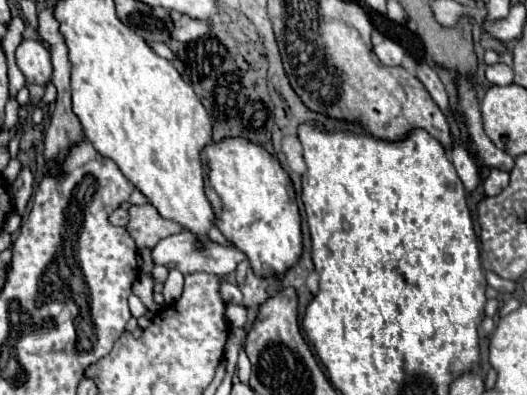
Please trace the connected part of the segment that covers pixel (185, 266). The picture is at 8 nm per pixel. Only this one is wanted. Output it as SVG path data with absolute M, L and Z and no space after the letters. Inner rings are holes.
M181 231L177 235L171 235L171 237L165 237L161 239L151 255L153 255L153 261L155 265L165 265L167 269L179 269L183 275L189 275L189 273L211 273L211 275L219 275L219 277L225 277L229 273L235 271L237 263L245 259L245 253L241 253L239 249L235 247L221 247L217 243L207 243L207 247L203 251L197 249L199 243L197 239L189 233L189 231Z

